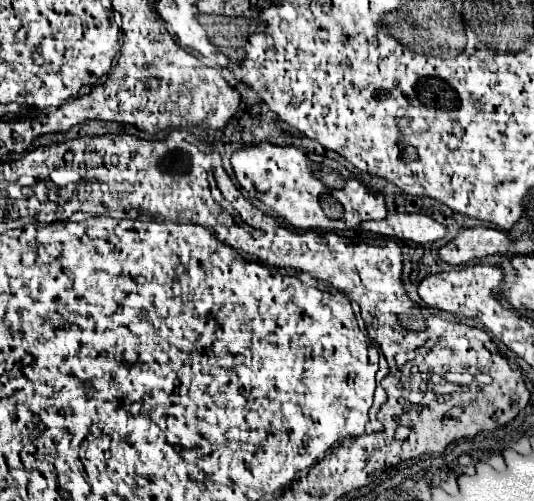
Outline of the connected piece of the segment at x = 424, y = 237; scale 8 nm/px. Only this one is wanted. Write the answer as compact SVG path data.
M388 214L384 220L364 222L360 228L390 238L412 240L416 244L436 242L446 234L446 228L426 214Z

